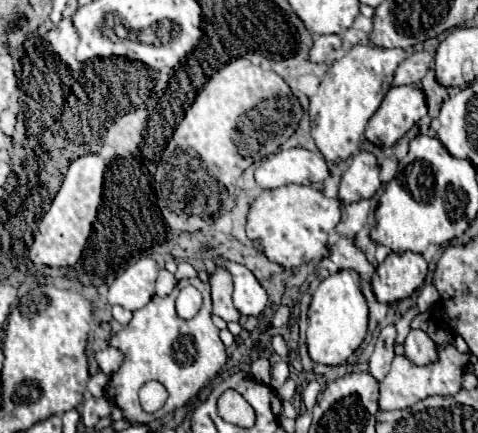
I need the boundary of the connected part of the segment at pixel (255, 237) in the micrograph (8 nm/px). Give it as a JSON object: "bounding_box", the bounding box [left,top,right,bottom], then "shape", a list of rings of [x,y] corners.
{"bounding_box":[247,186,341,268],"shape":[[[281,186],[275,190],[263,190],[253,198],[247,212],[247,238],[255,248],[271,262],[283,268],[295,268],[319,256],[327,256],[327,232],[341,220],[341,202],[329,200],[321,190],[313,186]]]}

